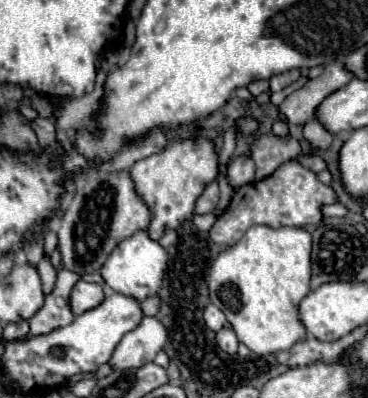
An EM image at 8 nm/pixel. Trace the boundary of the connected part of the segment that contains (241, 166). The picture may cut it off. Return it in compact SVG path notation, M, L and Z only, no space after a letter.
M248 153L234 157L232 163L228 165L228 179L230 179L230 185L234 189L252 183L254 173L256 173L256 165L254 165L254 161L252 161L252 157Z

